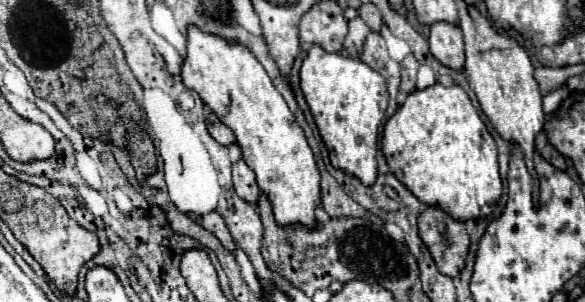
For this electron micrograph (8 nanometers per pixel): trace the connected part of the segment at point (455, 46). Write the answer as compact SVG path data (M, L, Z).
M435 23L431 25L429 47L433 57L441 61L441 65L461 71L465 65L465 51L463 51L463 35L461 29L449 23Z

